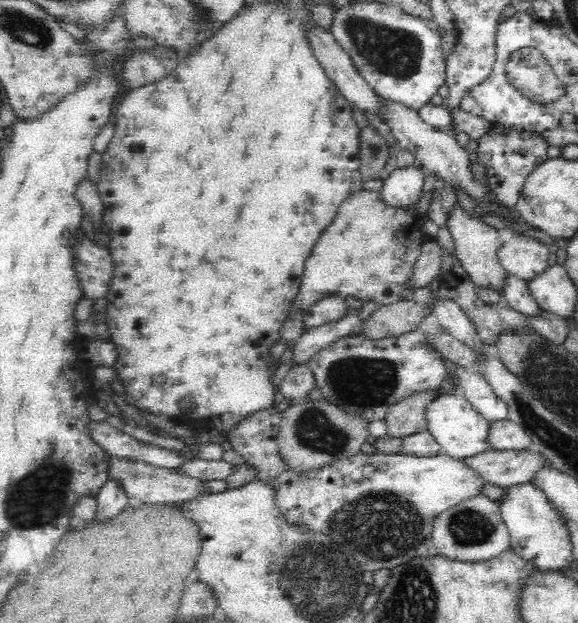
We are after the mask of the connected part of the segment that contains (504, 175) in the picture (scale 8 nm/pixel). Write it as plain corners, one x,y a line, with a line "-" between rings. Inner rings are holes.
495,129
484,134
477,143
477,161
485,167
486,179
497,200
504,207
514,207
530,171
548,159
549,145
532,130

